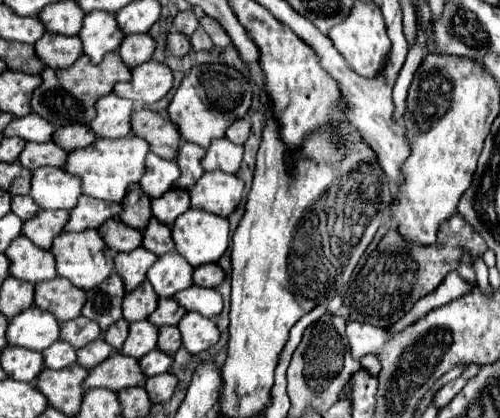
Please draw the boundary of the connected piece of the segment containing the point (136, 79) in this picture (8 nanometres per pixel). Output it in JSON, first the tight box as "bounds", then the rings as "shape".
{"bounds":[113,61,173,105],"shape":[[[147,61],[135,69],[131,69],[131,81],[117,83],[113,93],[129,99],[137,105],[151,105],[167,95],[173,85],[173,75],[169,67],[157,61]]]}

